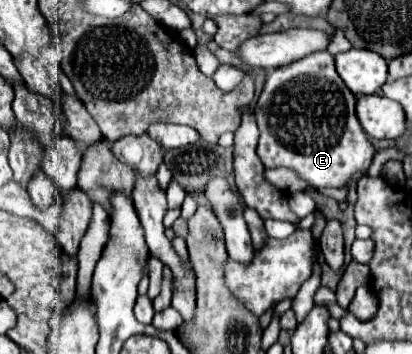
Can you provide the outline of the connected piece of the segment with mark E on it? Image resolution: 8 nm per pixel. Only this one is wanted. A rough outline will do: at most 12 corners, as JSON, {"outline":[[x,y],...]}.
{"outline":[[328,52],[268,72],[266,168],[344,188],[376,148]]}

